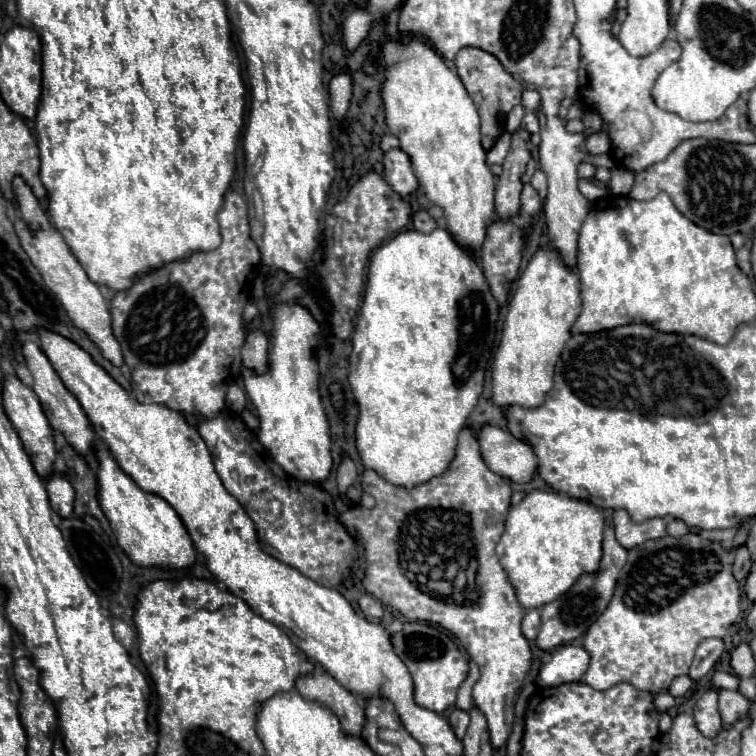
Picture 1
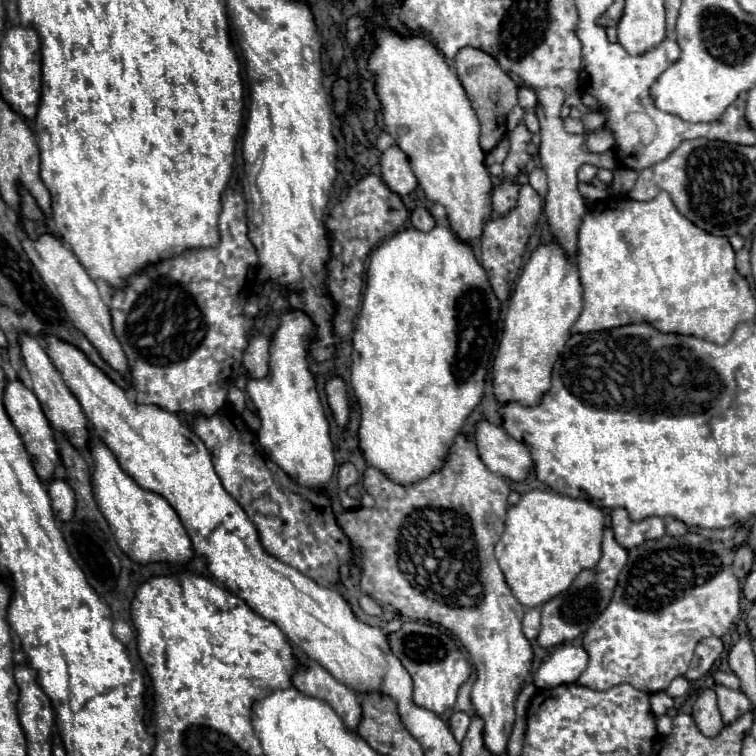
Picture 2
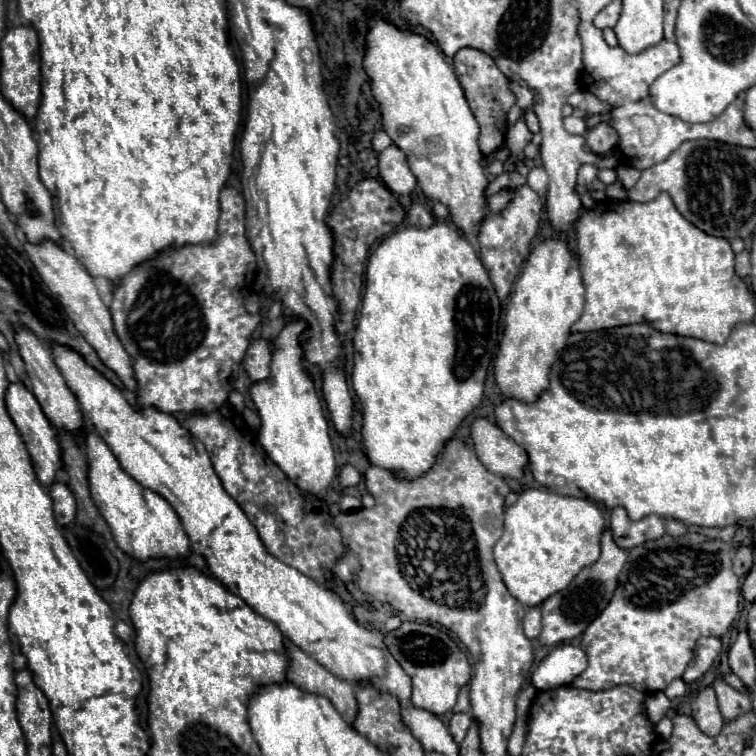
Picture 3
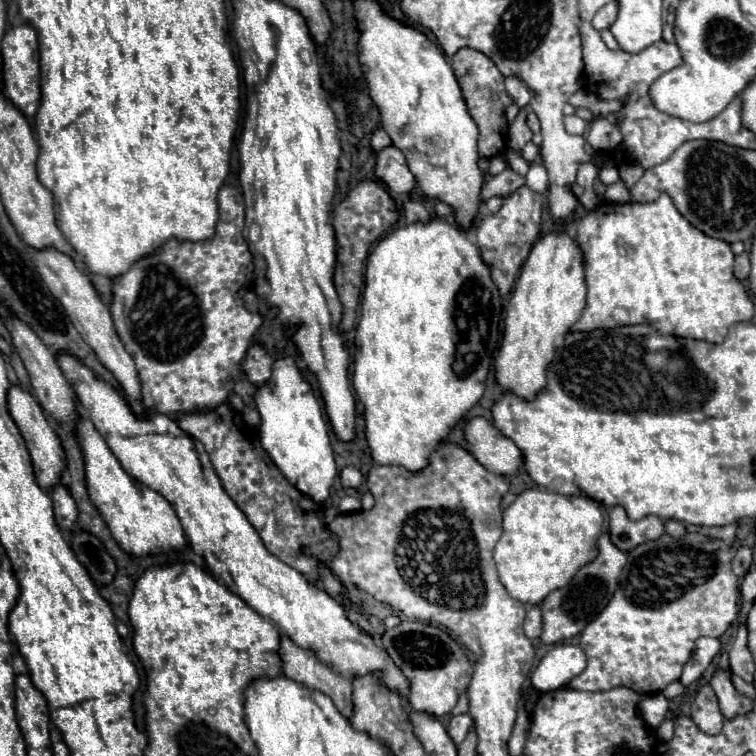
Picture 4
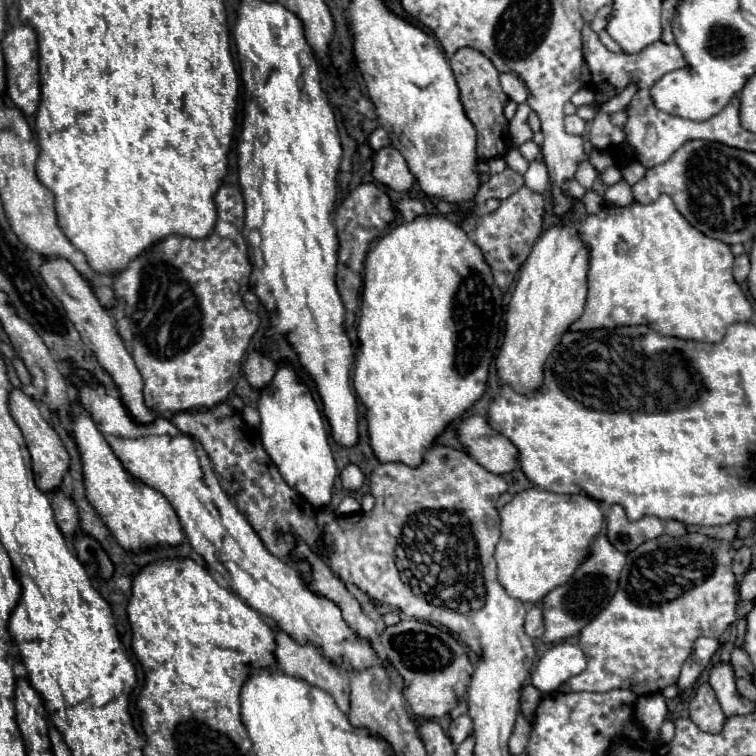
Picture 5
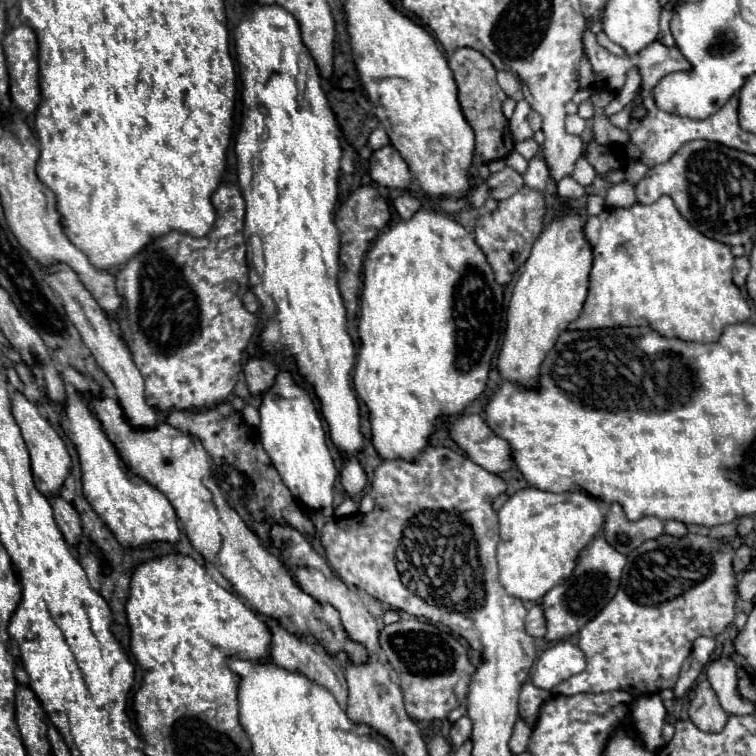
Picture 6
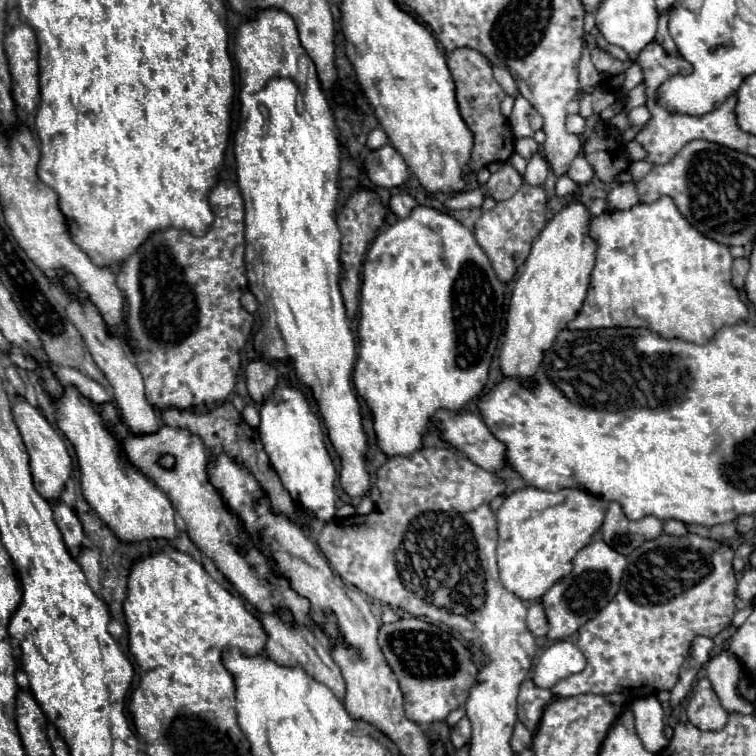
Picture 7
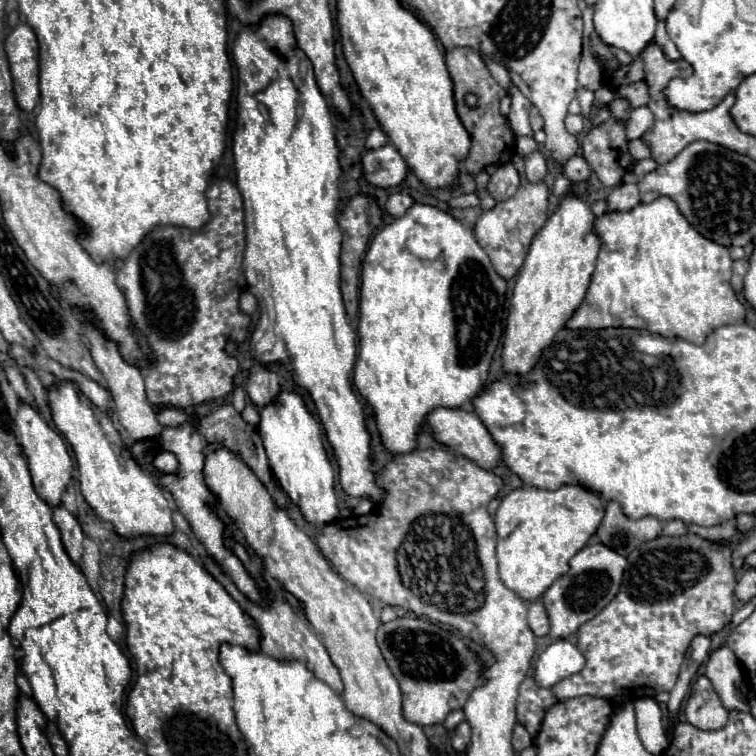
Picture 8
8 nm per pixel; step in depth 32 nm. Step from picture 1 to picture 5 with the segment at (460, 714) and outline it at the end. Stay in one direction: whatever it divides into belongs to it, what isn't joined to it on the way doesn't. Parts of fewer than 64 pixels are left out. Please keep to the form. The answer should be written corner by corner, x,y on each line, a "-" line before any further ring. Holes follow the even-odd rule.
458,716
450,722
450,730
448,736
452,738
452,742
456,746
460,746
464,742
464,738
472,732
472,718
470,716

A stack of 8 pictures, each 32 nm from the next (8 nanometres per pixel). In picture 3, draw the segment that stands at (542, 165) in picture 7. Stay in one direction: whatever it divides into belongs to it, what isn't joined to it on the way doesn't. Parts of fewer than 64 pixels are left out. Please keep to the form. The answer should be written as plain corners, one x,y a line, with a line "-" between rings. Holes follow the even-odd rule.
536,166
536,168
530,170
530,174
528,174
528,186
530,186
534,192
538,192
540,196
546,196
548,176
546,176
546,172
544,172
540,166

